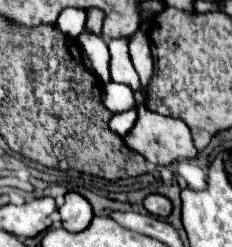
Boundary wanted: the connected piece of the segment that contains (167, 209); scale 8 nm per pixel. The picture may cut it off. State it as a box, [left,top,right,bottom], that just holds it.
[144,194,172,218]

